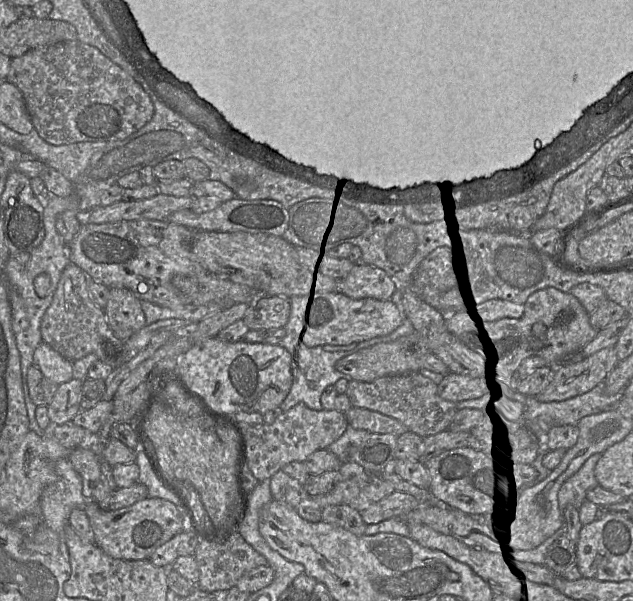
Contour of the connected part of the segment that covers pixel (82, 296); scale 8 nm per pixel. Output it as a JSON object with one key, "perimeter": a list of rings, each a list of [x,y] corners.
{"perimeter":[[[71,263],[64,269],[52,303],[42,318],[43,342],[71,362],[95,354],[112,368],[119,367],[123,363],[124,341],[115,336],[106,321],[104,310],[91,300],[88,284],[88,275],[77,265]]]}

